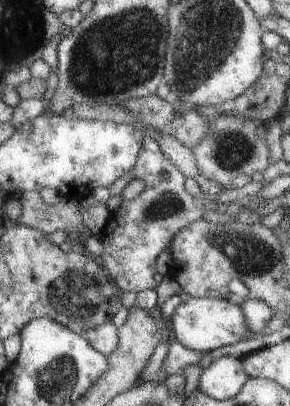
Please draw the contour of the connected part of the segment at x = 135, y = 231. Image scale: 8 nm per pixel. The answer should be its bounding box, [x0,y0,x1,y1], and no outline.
[96,136,217,293]

